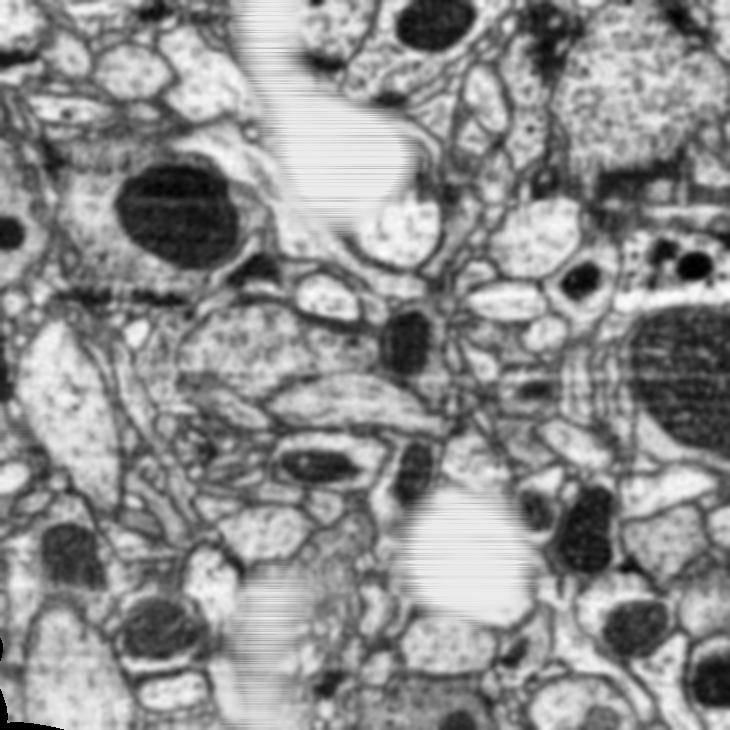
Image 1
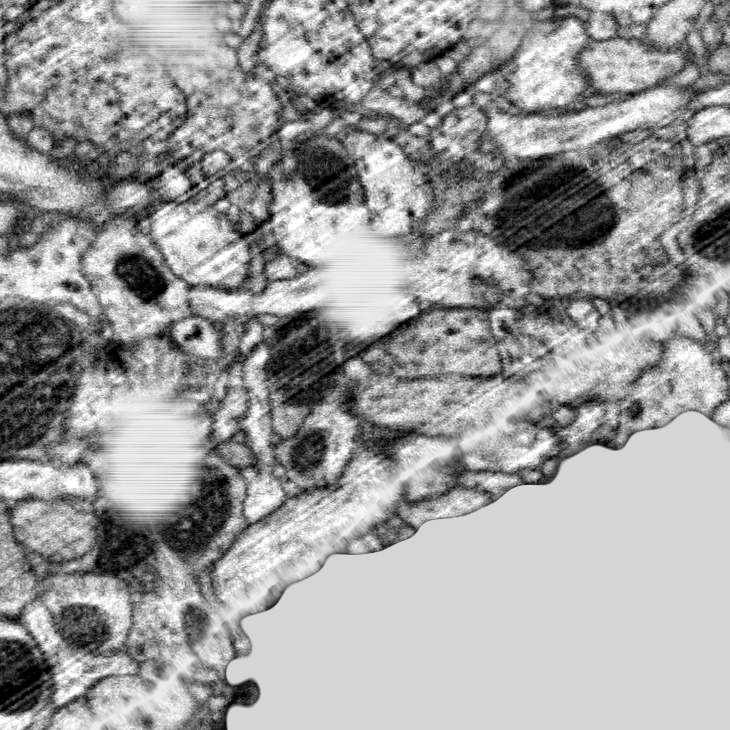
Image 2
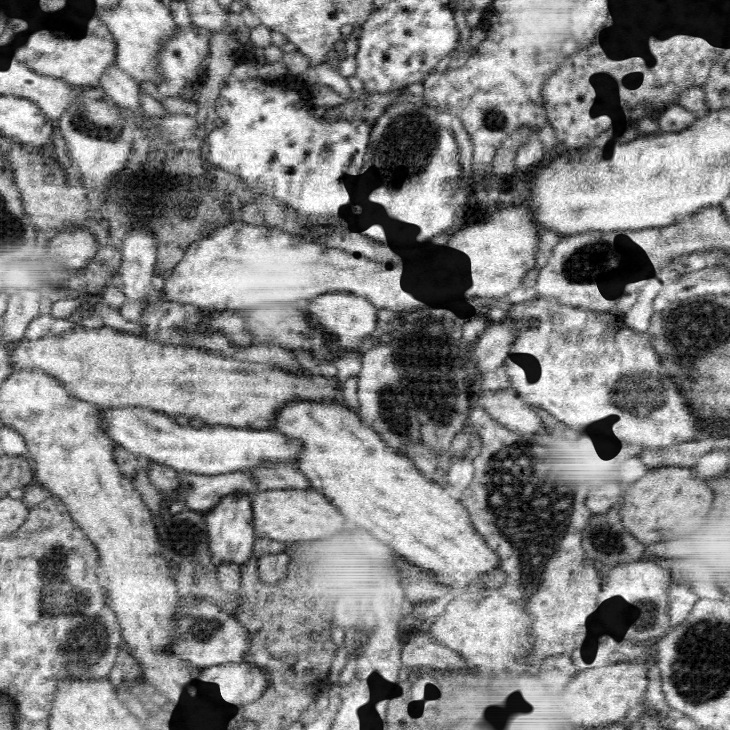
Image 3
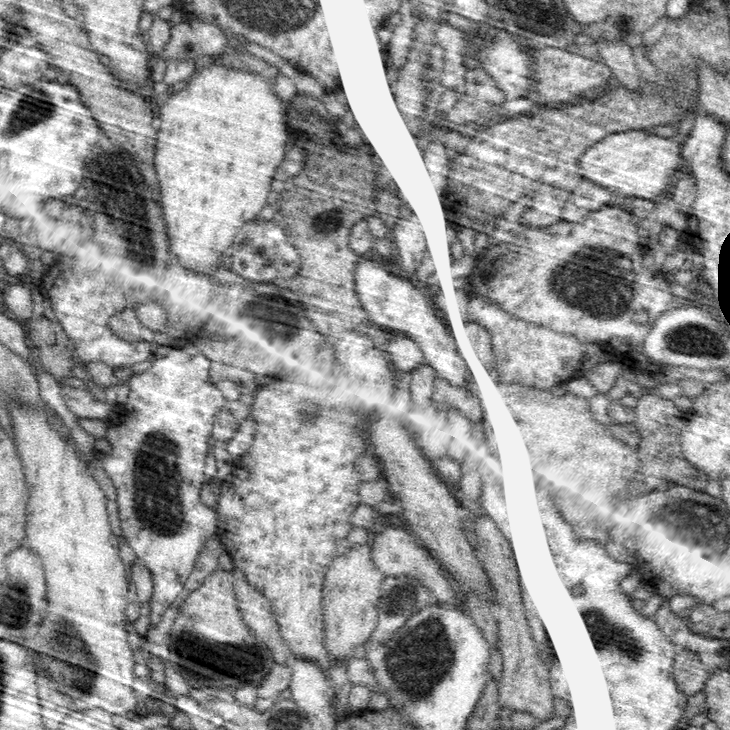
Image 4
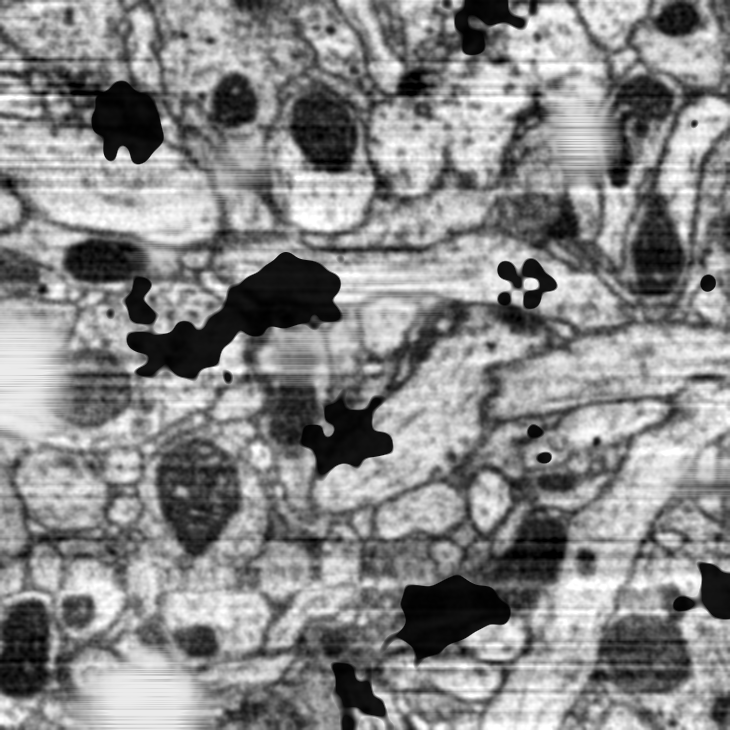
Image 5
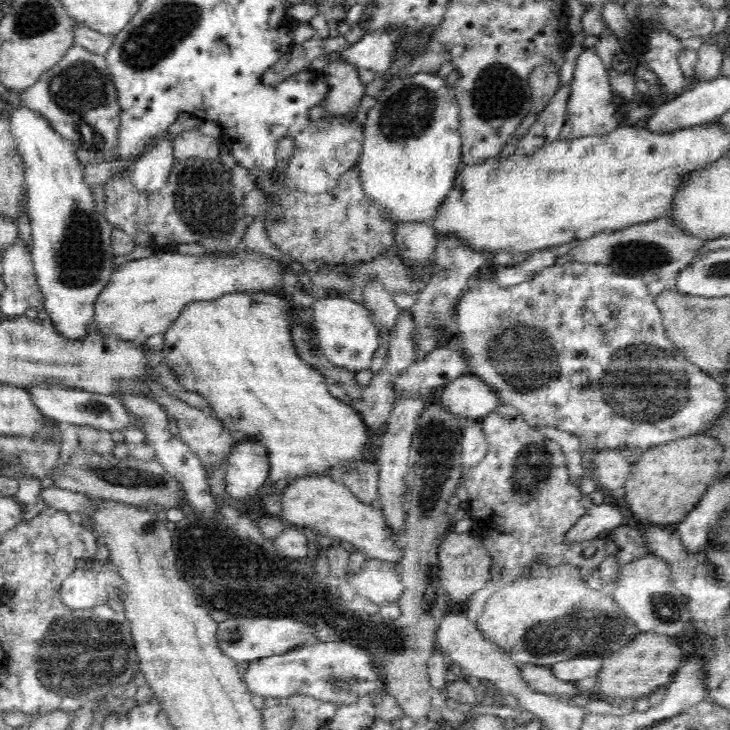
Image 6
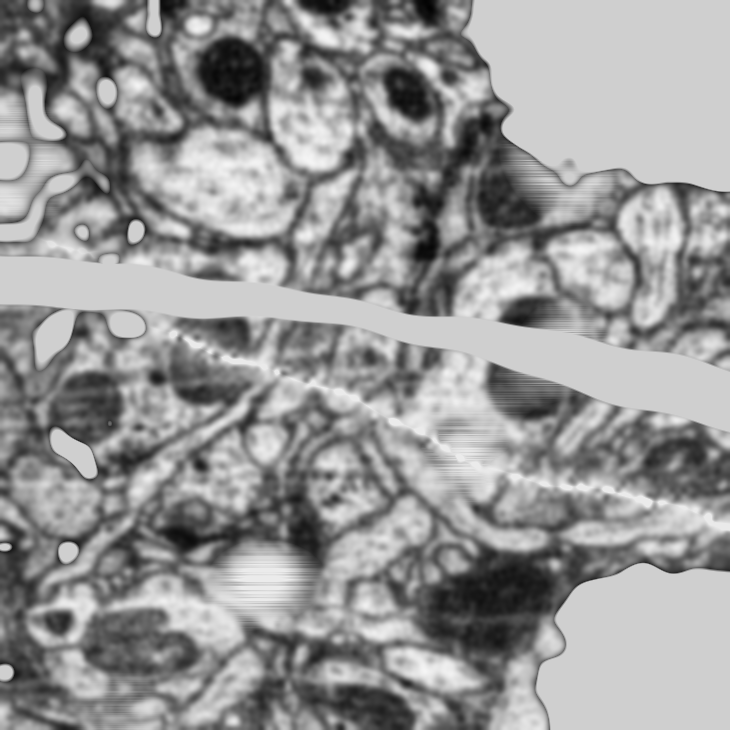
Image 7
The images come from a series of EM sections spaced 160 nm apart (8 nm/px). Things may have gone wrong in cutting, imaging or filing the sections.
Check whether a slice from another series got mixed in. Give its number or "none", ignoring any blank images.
4

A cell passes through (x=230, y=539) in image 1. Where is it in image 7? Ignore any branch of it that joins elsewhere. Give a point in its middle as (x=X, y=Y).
(x=368, y=552)

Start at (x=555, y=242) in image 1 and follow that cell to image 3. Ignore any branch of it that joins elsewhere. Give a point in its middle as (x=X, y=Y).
(x=240, y=266)

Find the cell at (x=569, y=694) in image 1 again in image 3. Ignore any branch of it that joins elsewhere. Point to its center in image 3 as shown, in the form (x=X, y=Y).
(x=599, y=697)

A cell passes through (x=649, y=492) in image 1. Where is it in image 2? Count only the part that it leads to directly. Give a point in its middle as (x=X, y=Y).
(x=14, y=481)

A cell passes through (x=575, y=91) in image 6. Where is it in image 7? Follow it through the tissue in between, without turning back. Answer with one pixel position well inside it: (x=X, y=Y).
(x=139, y=107)

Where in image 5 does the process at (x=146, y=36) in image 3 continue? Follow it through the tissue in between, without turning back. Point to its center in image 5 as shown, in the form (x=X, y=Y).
(x=611, y=6)

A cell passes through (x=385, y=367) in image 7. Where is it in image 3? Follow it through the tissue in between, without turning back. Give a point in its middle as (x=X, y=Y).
(x=350, y=319)

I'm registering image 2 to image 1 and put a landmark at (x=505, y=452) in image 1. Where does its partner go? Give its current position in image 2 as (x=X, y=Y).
(x=216, y=457)

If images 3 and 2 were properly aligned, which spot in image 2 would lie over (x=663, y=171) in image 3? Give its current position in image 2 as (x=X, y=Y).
(x=58, y=176)

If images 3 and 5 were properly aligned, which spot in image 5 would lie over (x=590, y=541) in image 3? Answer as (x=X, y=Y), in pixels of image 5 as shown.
(x=139, y=541)

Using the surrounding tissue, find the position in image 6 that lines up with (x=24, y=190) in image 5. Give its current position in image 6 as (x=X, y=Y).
(x=705, y=190)

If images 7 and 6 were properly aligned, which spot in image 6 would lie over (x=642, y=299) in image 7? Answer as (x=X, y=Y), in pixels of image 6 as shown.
(x=85, y=331)

